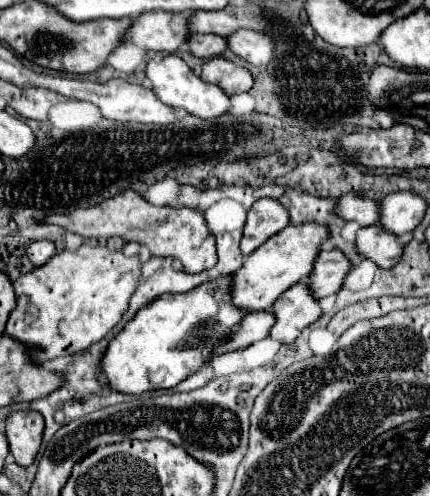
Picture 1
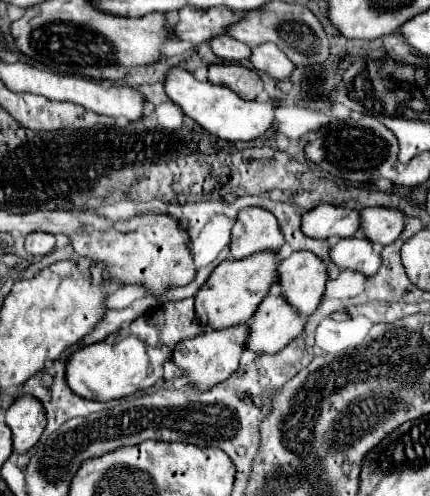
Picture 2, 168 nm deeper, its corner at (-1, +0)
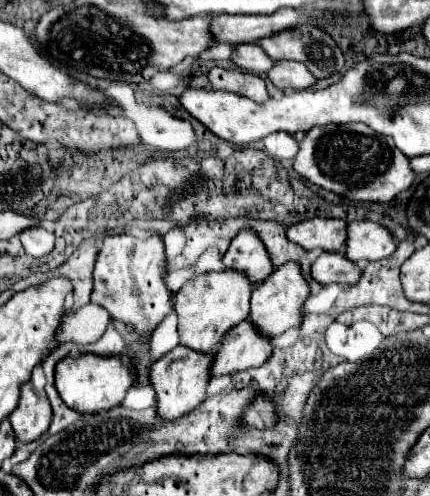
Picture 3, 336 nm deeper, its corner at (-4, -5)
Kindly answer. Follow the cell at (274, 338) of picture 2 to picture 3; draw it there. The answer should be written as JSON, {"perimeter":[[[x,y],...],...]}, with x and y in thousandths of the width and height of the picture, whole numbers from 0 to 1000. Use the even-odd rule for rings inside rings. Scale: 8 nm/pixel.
{"perimeter":[[[572,643],[563,647],[558,655],[540,659],[526,675],[521,675],[521,688],[512,692],[512,700],[502,704],[498,712],[498,728],[493,728],[493,744],[488,744],[488,760],[502,760],[502,756],[540,756],[540,752],[553,752],[553,748],[567,748],[567,744],[581,744],[581,740],[600,740],[609,736],[623,720],[633,716],[633,688],[623,679],[609,679],[591,655]]]}

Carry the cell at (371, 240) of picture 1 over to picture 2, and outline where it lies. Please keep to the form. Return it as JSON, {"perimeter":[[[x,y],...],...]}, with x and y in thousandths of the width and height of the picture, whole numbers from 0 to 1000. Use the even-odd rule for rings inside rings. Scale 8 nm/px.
{"perimeter":[[[798,480],[770,500],[770,524],[807,544],[835,544],[849,556],[867,556],[886,540],[886,512],[858,484]]]}

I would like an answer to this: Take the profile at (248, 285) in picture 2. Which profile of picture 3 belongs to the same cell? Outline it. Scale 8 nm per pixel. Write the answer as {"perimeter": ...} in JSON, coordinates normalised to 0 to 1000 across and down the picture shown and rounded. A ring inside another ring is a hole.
{"perimeter":[[[507,546],[470,550],[423,575],[405,599],[405,627],[414,635],[419,696],[451,704],[460,712],[498,708],[521,671],[577,639],[581,623],[581,567],[553,546]]]}

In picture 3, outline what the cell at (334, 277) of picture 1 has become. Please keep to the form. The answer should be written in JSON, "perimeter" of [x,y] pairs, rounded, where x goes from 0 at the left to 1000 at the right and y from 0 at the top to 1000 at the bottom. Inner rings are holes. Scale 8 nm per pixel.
{"perimeter":[[[665,530],[628,550],[586,591],[586,611],[581,611],[581,647],[600,663],[605,675],[614,679],[642,679],[660,671],[674,659],[693,659],[702,647],[702,615],[712,599],[721,595],[716,571],[707,567],[698,538],[688,530]]]}

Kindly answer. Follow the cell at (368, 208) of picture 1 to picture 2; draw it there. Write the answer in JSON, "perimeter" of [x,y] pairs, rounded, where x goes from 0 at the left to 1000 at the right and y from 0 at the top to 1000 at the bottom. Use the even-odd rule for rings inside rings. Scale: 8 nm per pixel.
{"perimeter":[[[747,411],[705,431],[705,468],[723,480],[760,484],[774,472],[793,480],[821,480],[840,460],[835,423],[816,423],[802,415]]]}

